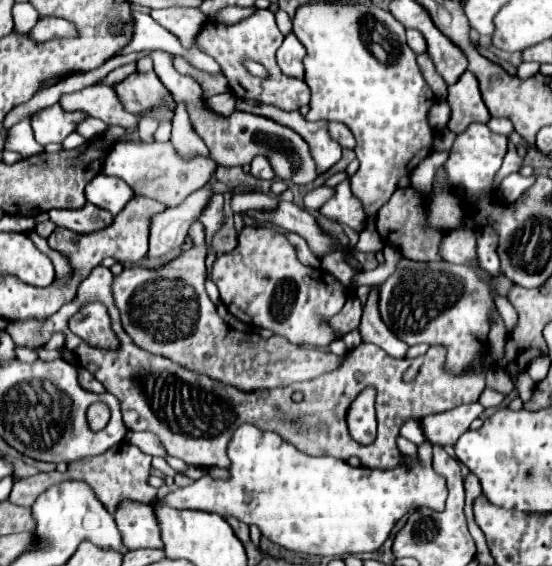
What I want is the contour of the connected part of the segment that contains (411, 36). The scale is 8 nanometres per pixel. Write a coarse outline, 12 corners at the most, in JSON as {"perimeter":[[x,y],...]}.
{"perimeter":[[408,29],[408,45],[416,55],[426,51],[420,31]]}

